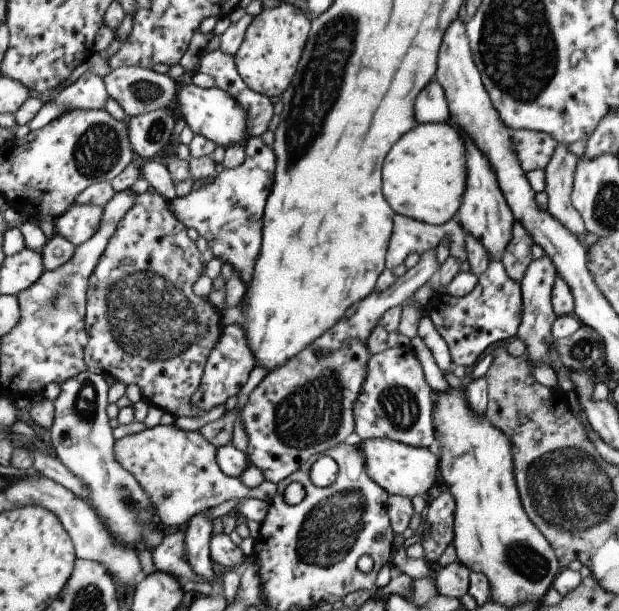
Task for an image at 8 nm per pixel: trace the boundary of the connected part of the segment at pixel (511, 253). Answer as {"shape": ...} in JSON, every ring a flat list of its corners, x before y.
{"shape":[[515,220,512,229,512,240,500,258,506,274,513,281,520,283,524,278,527,266,533,261,530,251,532,245,531,234,528,234,520,222]]}

